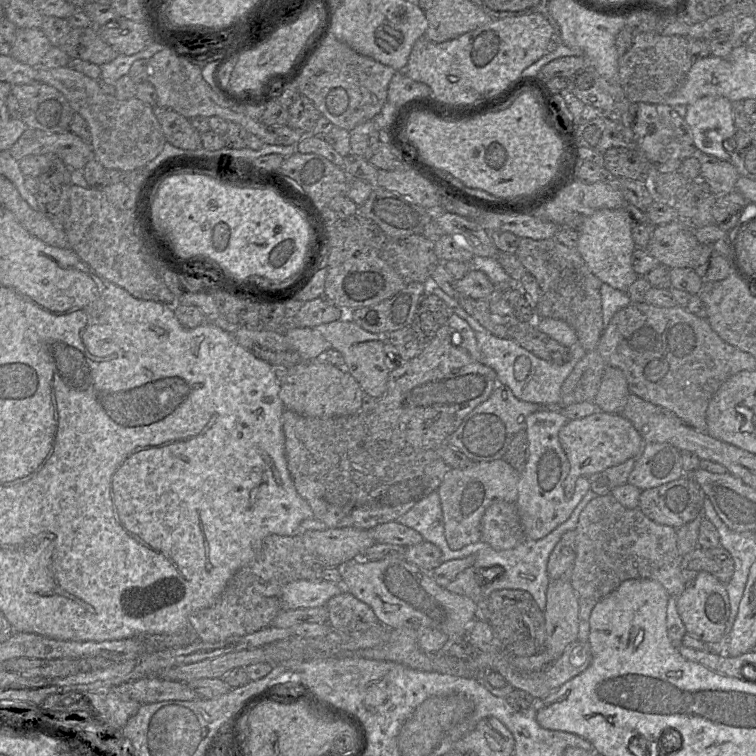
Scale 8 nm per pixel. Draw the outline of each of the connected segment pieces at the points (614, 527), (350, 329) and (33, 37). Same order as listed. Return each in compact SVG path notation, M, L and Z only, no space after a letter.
M612 494L591 499L576 526L576 557L571 573L571 585L578 599L577 639L588 642L593 607L627 579L656 580L670 596L679 596L687 586L680 569L681 557L675 528L655 523L639 508L624 507Z
M337 320L312 329L318 331L331 344L332 349L342 354L344 368L355 378L365 394L378 399L386 392L390 370L384 362L384 342L381 335L370 333L353 321Z
M41 28L18 29L10 44L10 56L31 67L38 67L52 44Z

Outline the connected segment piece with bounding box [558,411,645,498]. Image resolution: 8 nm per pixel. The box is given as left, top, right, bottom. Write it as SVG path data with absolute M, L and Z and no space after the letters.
M602 411L581 419L569 420L559 431L558 438L570 464L569 473L564 480L564 492L567 498L573 494L580 476L588 477L621 464L629 458L636 458L645 443L632 423L622 414Z

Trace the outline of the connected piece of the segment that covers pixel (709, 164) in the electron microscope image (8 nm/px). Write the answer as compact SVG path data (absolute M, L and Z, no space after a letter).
M698 155L701 163L699 180L706 183L716 196L734 192L740 175L732 163L714 156Z

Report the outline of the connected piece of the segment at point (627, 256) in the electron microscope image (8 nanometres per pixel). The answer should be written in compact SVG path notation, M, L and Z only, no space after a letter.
M625 208L601 209L589 216L581 226L576 249L589 270L604 284L628 292L639 278L632 267L632 254L636 245L632 239L632 221Z

